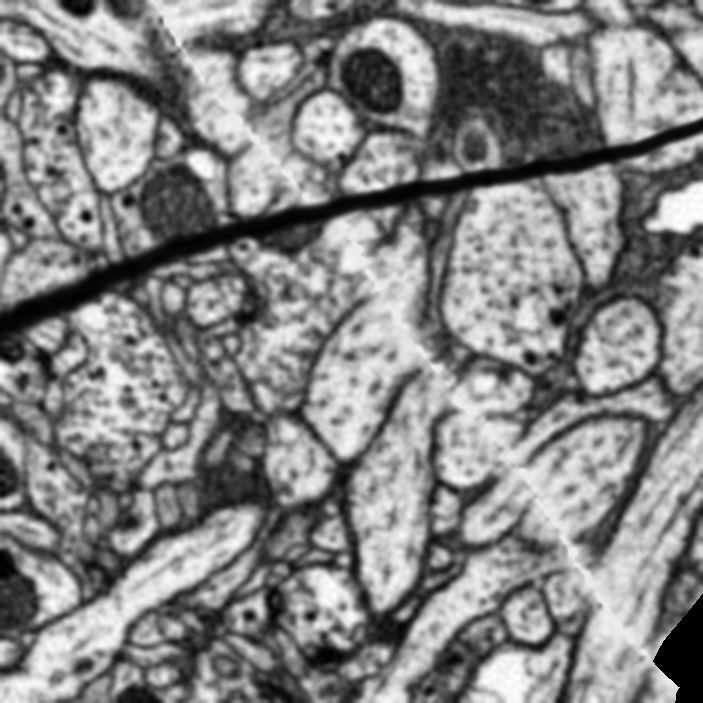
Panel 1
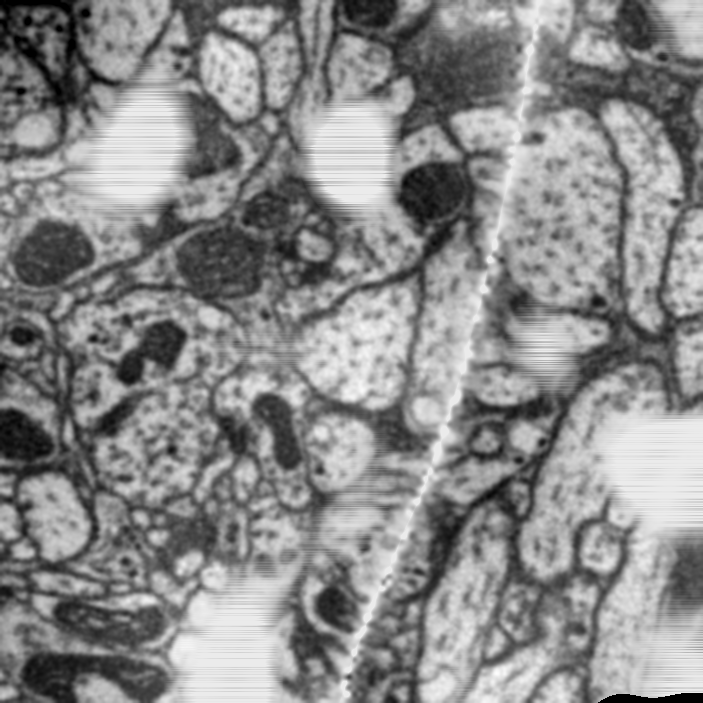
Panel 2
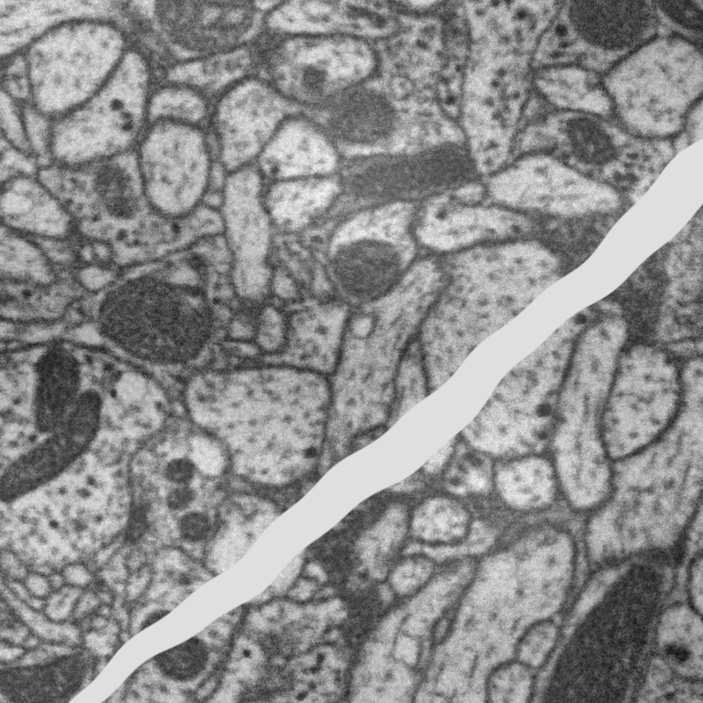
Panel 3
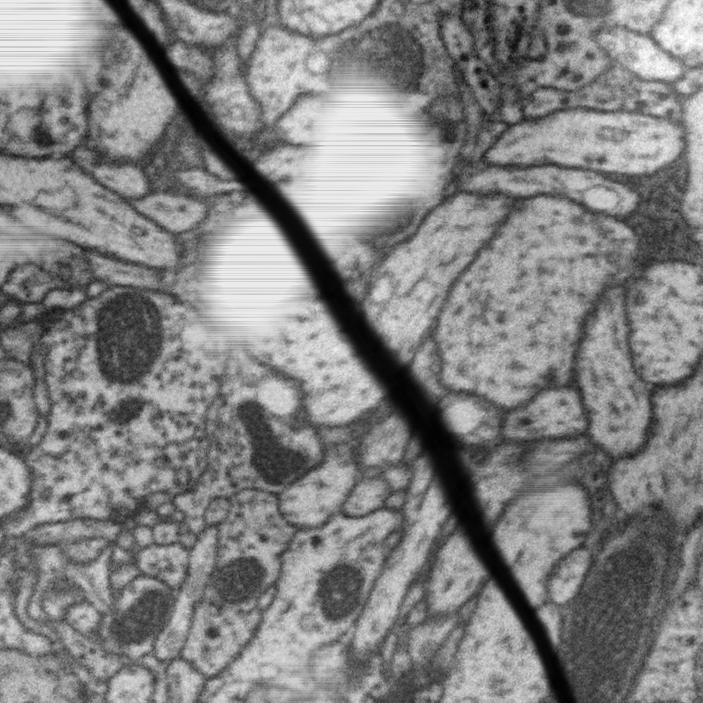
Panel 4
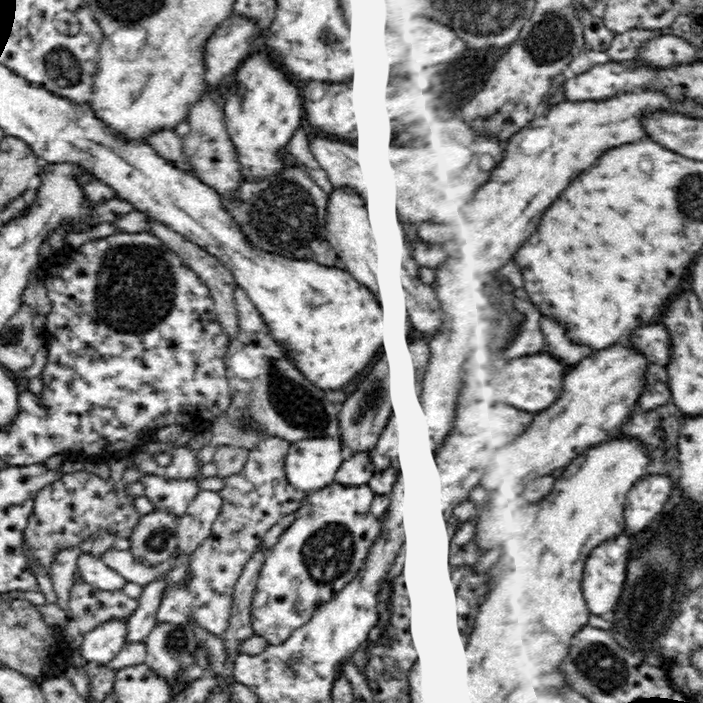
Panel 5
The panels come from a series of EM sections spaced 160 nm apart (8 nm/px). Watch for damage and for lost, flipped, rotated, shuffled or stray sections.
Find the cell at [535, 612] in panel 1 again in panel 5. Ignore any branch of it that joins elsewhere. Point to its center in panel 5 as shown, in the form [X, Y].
[605, 574]

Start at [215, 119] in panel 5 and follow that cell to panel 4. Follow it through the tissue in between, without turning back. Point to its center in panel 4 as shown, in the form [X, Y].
[179, 212]

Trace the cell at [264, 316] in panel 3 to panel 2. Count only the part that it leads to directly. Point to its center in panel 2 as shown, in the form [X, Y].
[310, 247]

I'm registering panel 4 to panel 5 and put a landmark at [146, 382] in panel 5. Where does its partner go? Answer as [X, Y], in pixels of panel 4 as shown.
[140, 436]

